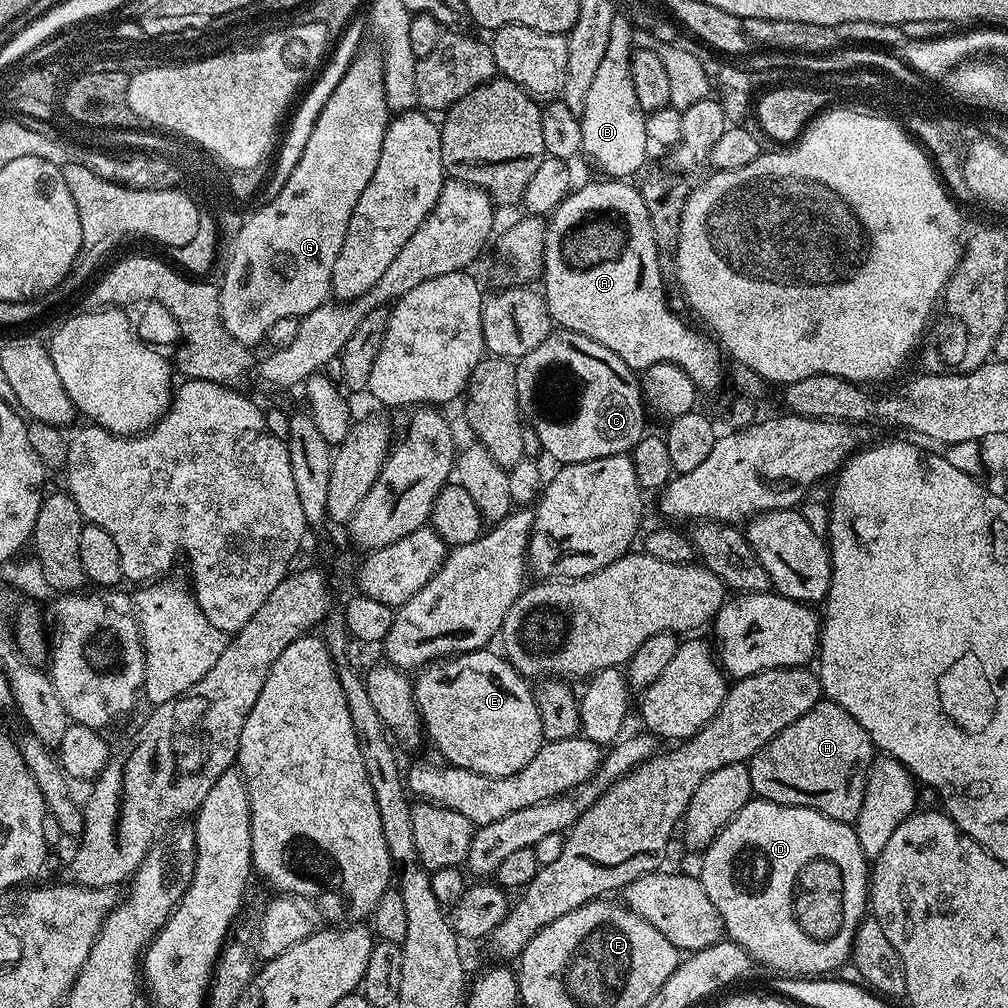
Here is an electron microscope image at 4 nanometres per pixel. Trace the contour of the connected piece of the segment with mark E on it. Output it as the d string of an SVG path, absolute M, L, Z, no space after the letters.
M481 650L461 652L455 658L433 662L417 671L414 676L416 708L420 711L423 731L432 739L432 744L445 756L453 768L465 768L483 776L509 776L546 742L542 734L542 718L536 705L536 698L529 681L521 676L499 651Z

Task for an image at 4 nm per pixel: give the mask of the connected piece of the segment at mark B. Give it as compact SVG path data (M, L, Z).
M621 14L616 15L610 24L610 39L605 57L594 74L580 117L583 142L581 151L604 171L601 173L613 179L632 178L632 175L643 168L650 151L646 138L646 113L638 102L633 82L634 35L636 30L631 21Z

